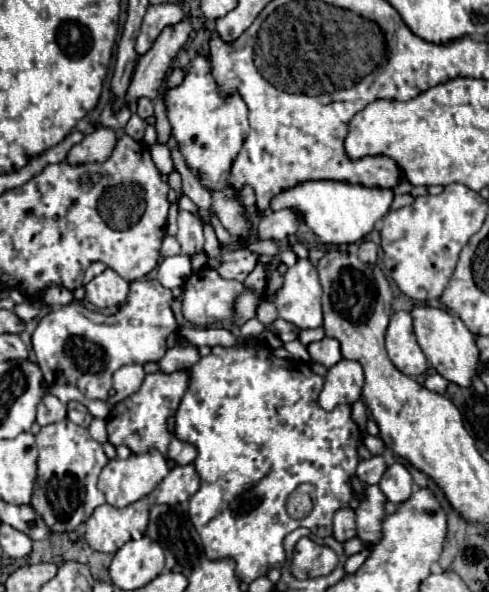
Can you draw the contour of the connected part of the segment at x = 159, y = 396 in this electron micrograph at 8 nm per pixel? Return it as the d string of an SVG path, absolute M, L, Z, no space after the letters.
M177 370L171 374L165 374L165 372L147 374L141 388L133 396L115 404L113 410L109 412L109 418L107 418L109 442L113 446L125 444L125 446L129 446L131 452L137 452L137 454L157 448L163 456L175 460L177 464L191 464L197 456L197 448L193 448L193 444L189 444L189 442L181 442L167 428L167 418L175 414L187 386L189 386L187 370Z

